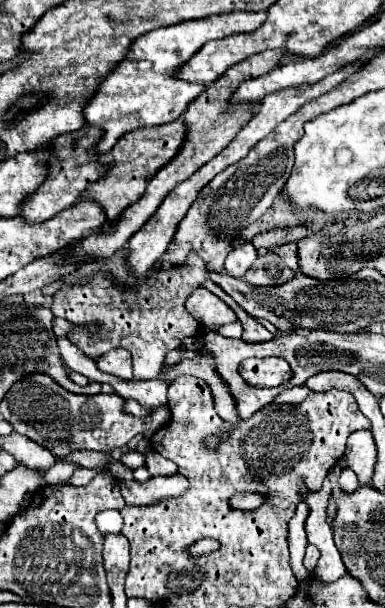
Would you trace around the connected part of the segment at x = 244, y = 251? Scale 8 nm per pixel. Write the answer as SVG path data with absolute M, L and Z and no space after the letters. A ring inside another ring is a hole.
M251 242L241 244L239 248L235 248L227 258L225 258L225 272L233 274L235 278L243 278L245 270L249 270L249 266L257 260L257 250Z

